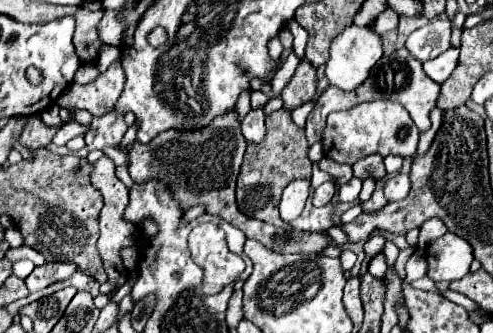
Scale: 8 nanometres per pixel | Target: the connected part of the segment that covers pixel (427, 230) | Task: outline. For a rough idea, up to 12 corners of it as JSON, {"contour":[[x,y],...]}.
{"contour":[[429,219],[421,225],[419,249],[425,251],[431,239],[445,235],[441,219]]}

